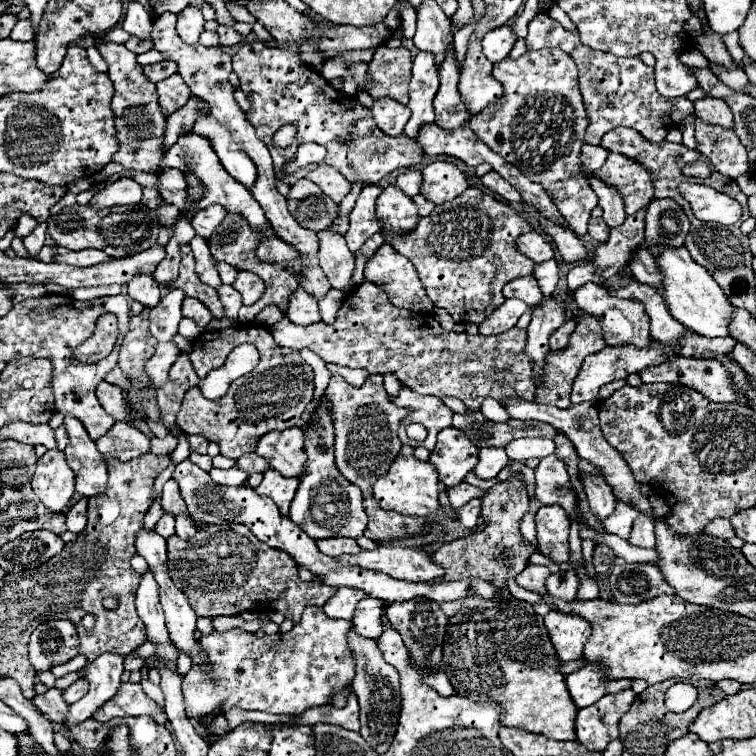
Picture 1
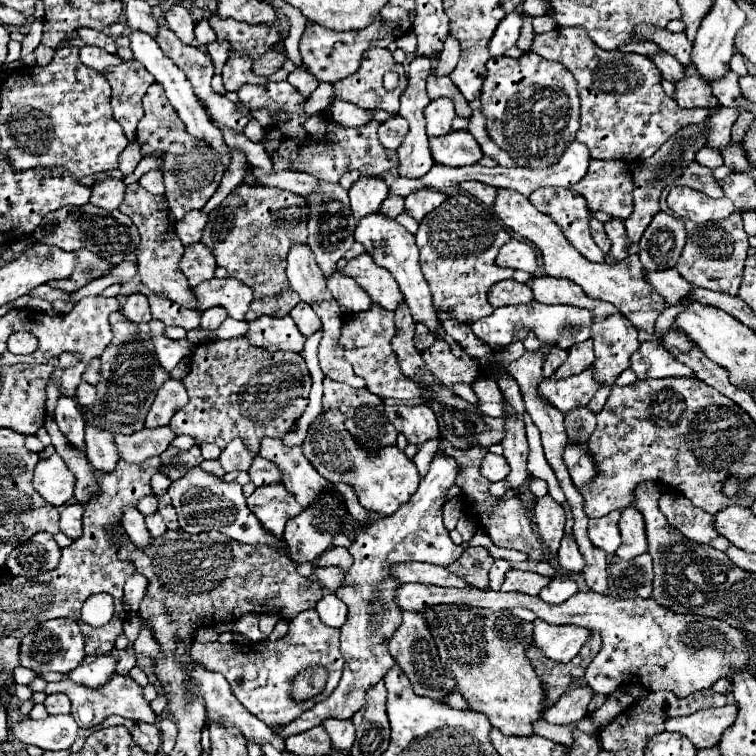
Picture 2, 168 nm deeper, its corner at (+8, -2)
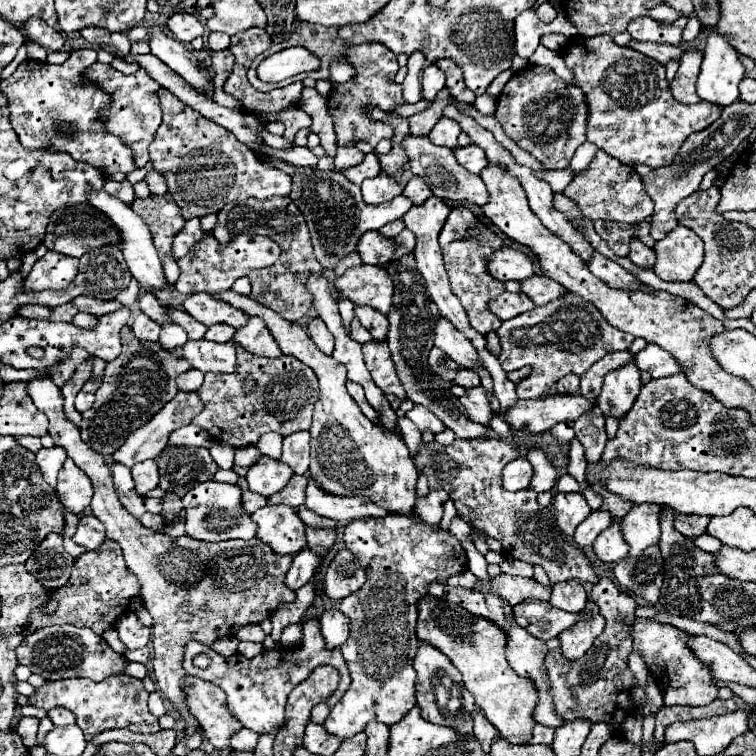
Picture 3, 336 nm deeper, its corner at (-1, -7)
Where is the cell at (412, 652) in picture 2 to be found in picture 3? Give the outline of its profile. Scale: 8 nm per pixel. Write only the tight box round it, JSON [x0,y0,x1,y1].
[413,643,477,737]

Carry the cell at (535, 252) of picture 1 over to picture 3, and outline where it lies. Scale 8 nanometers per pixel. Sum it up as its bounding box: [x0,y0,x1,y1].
[487,247,535,281]

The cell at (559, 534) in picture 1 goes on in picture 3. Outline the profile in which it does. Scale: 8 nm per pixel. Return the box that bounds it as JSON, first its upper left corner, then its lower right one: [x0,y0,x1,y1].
[555,493,591,537]

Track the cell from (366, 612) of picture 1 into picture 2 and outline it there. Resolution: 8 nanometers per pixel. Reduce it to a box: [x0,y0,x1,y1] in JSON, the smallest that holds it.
[272,450,464,738]

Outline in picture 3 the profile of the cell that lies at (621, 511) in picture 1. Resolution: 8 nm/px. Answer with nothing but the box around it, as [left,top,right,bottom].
[593,523,629,563]

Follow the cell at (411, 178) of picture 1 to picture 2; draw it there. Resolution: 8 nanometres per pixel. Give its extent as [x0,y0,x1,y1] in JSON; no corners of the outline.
[380,196,404,218]

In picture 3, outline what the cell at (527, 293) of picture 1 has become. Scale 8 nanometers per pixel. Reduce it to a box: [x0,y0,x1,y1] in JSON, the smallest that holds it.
[487,291,535,321]

